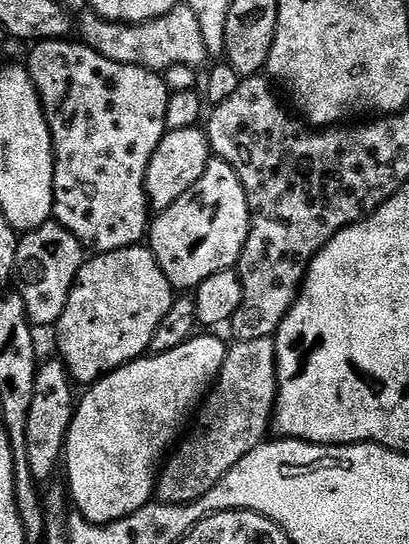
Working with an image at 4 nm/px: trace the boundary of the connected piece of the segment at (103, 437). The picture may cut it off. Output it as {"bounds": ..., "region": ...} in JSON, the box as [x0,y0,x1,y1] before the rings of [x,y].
{"bounds":[64,335,227,525],"region":[[[195,335],[172,351],[143,355],[136,361],[120,366],[114,373],[107,373],[89,386],[83,392],[86,393],[83,397],[81,394],[66,436],[64,454],[64,473],[66,469],[66,477],[70,480],[68,497],[81,516],[94,525],[111,525],[151,504],[160,466],[168,450],[187,428],[192,414],[218,380],[227,348],[227,342],[222,342],[218,337]]]}

